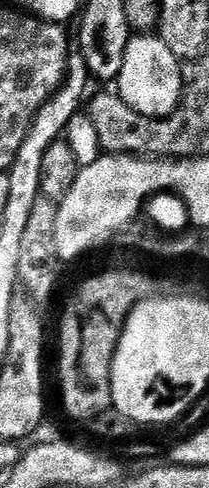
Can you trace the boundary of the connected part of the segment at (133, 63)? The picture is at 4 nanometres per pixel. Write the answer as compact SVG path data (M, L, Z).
M154 33L133 36L124 55L124 69L116 80L117 94L122 96L127 108L138 111L148 119L165 119L178 110L184 91L184 67L174 48Z

